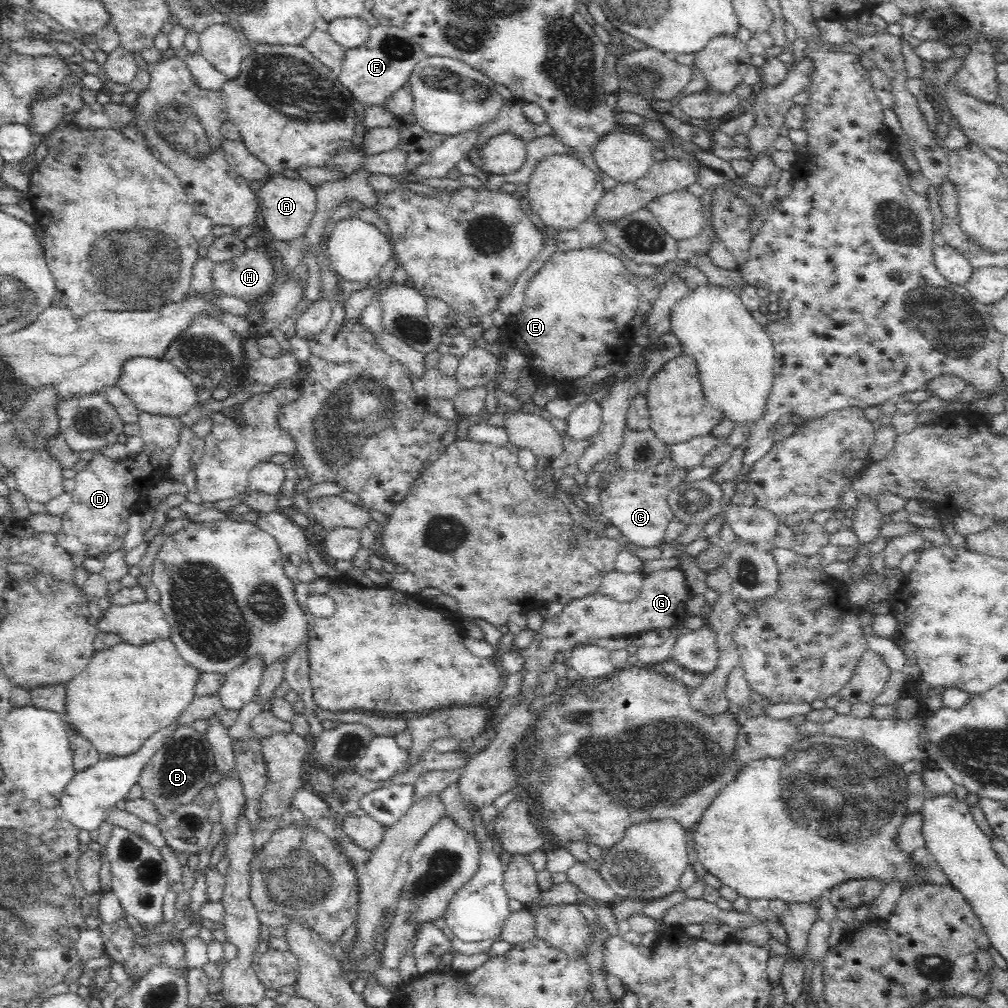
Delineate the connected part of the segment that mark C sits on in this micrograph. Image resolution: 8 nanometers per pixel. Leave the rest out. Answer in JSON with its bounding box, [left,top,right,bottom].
[587,452,690,547]

